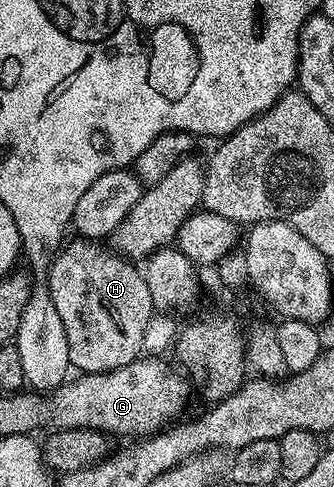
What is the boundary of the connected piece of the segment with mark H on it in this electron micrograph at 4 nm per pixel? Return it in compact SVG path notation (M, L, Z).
M81 236L75 239L75 242L67 241L64 248L54 255L48 271L48 289L52 304L56 304L56 312L60 312L60 321L64 324L71 367L78 372L100 374L104 370L126 366L139 358L143 353L144 332L156 311L152 295L148 293L145 273L139 267L137 270L133 261L114 253L113 249L101 250L97 241Z

